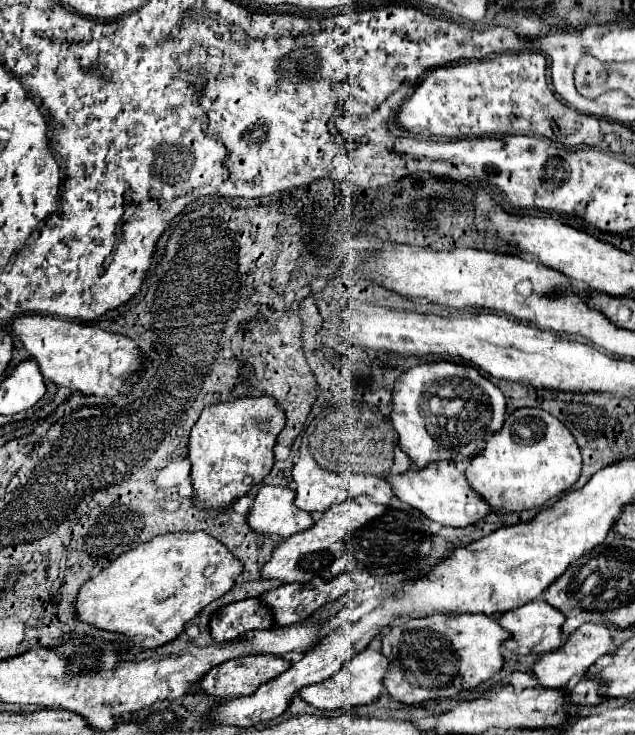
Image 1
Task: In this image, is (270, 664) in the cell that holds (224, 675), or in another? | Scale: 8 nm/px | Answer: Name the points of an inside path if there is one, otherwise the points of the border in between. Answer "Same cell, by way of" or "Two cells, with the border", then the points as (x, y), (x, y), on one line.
Same cell, by way of (230, 682), (263, 676)

